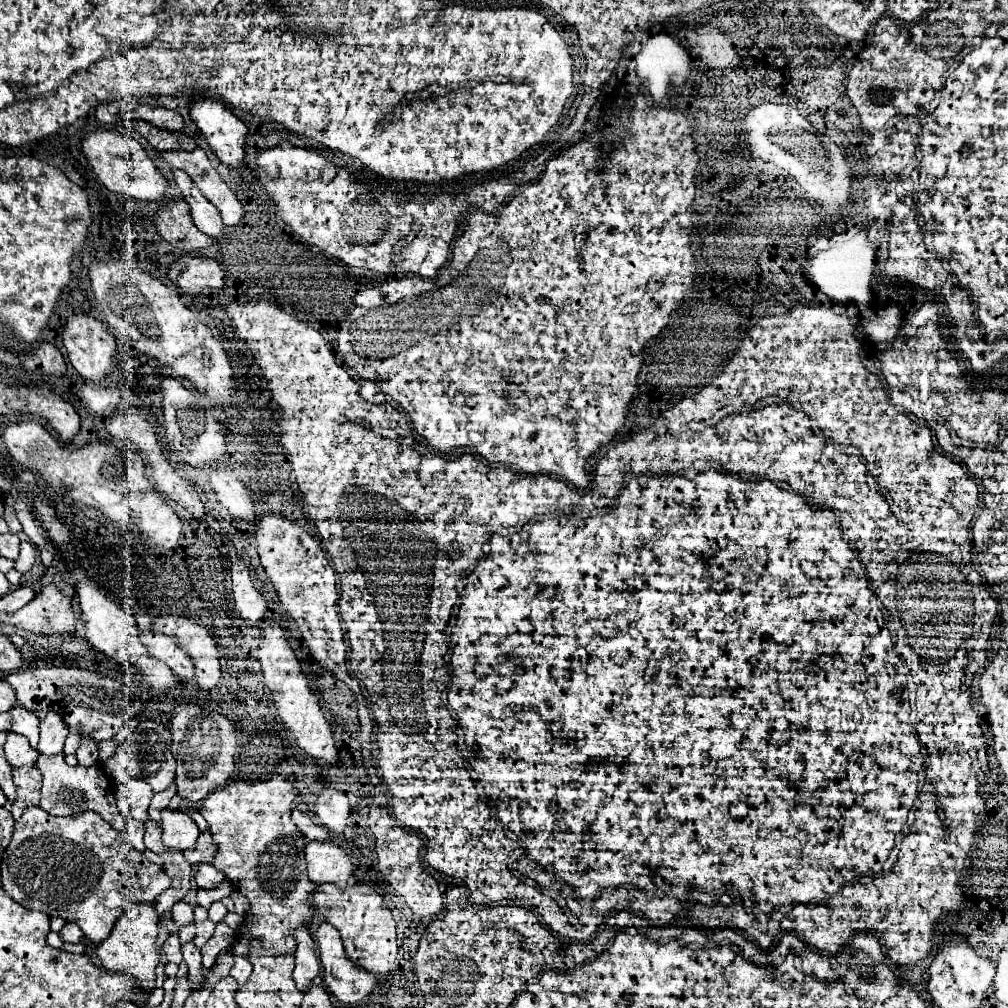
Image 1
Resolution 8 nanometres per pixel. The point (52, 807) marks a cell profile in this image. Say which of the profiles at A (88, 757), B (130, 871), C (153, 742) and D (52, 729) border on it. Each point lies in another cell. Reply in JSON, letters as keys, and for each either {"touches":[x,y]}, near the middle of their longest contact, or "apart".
{"A":{"touches":[87,766]},"B":{"touches":[82,812]},"C":{"touches":[107,775]},"D":{"touches":[51,754]}}

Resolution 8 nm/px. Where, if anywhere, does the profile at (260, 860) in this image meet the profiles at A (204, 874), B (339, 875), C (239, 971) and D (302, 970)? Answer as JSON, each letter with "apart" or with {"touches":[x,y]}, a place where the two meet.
{"A":{"touches":[219,870]},"B":{"touches":[305,866]},"C":{"touches":[242,956]},"D":{"touches":[295,937]}}

